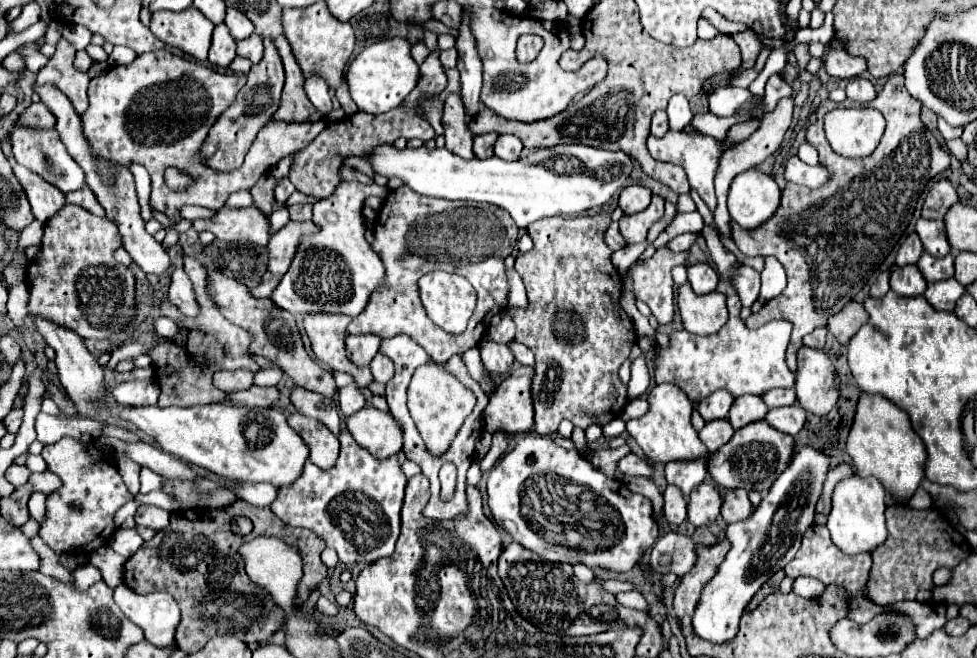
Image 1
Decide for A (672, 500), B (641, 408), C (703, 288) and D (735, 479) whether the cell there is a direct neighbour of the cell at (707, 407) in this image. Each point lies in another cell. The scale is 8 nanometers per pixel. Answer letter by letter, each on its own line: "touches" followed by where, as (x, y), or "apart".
A: apart
B: apart
C: apart
D: apart

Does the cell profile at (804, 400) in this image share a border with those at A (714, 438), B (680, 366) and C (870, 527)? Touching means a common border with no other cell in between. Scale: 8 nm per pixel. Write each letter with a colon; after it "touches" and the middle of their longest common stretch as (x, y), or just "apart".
A: apart
B: touches (794, 379)
C: apart

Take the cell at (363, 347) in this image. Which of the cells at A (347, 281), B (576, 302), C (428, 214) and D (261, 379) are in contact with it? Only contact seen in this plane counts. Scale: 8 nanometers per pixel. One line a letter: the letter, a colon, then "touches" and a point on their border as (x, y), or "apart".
A: apart
B: apart
C: touches (365, 334)
D: apart

